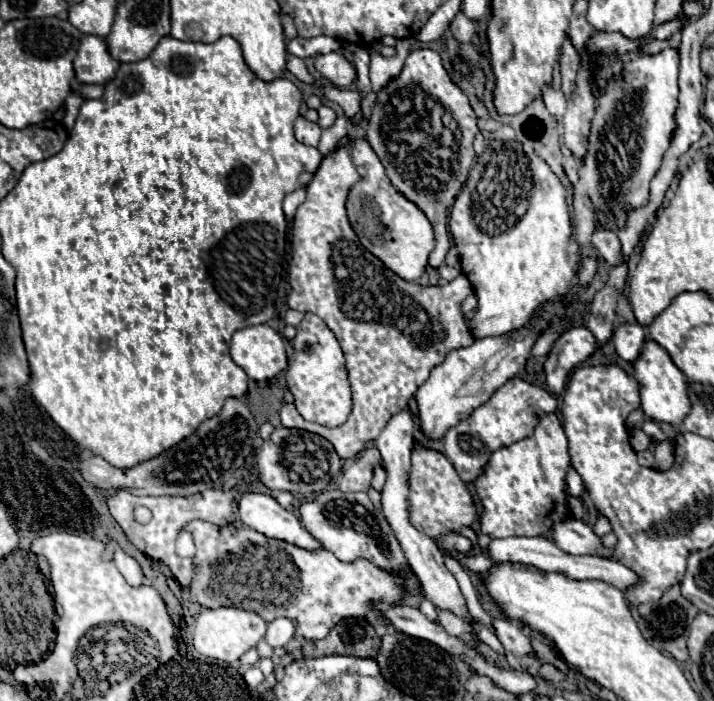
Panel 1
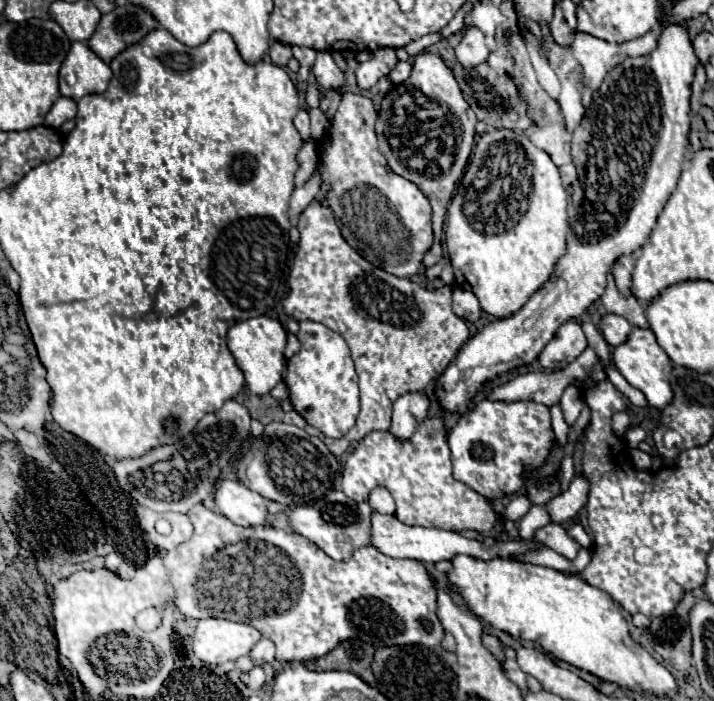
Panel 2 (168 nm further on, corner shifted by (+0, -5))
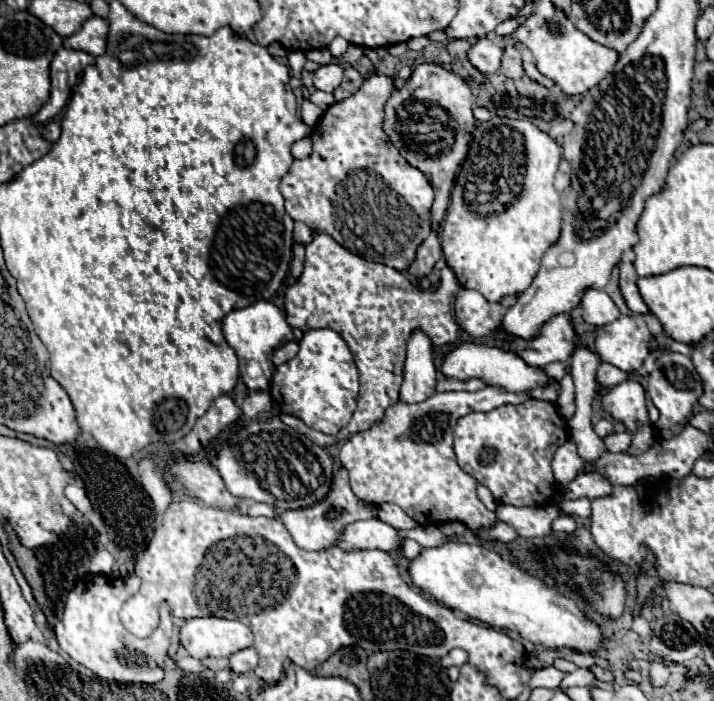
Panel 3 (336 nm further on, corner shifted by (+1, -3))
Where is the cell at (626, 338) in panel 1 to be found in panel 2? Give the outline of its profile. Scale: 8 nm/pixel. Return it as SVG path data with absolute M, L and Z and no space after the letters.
M602 314L600 316L600 332L610 346L622 344L628 338L630 330L632 330L632 326L618 314Z

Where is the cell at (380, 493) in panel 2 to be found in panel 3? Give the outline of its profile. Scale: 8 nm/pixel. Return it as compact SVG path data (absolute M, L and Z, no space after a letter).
M391 502L379 504L377 510L379 510L379 518L381 518L383 522L387 522L387 524L399 528L399 530L411 530L411 528L417 526L417 522L415 522L413 518L409 518L399 506L395 506L395 504L391 504Z

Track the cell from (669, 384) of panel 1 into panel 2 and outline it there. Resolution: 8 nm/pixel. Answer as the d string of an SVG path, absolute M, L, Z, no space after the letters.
M634 326L628 340L624 344L618 344L612 350L612 362L616 362L618 372L638 390L642 390L650 402L652 408L662 410L666 404L672 400L672 390L670 390L670 358L668 354L658 346L656 336L650 328L638 328Z

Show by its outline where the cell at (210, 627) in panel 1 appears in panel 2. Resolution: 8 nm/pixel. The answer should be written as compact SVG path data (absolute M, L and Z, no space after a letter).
M208 618L198 622L192 648L202 662L222 664L246 656L258 640L260 632L248 624Z

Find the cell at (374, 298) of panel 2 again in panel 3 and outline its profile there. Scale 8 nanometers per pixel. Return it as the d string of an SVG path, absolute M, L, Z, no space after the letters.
M313 228L313 240L305 246L305 260L303 260L303 272L297 278L297 282L287 290L285 294L285 312L287 312L287 322L291 328L299 328L299 330L311 330L311 328L331 328L335 332L339 332L339 336L347 342L347 346L353 352L353 360L357 364L359 370L359 400L357 400L357 410L353 414L353 420L335 436L327 436L323 432L317 432L313 428L309 428L303 420L299 420L297 416L291 414L281 414L281 422L291 426L293 430L299 430L301 434L305 434L307 438L311 438L315 444L319 446L331 446L337 444L341 440L347 440L349 436L357 434L357 432L365 432L369 428L373 428L375 424L379 424L385 416L385 410L399 400L399 386L403 382L403 364L405 364L405 354L407 354L407 342L411 332L421 330L429 336L433 348L445 346L445 344L453 344L459 340L461 328L457 326L453 312L451 312L451 300L455 298L455 294L461 290L455 274L451 268L443 268L441 270L441 286L437 290L421 290L415 284L411 284L403 272L383 266L383 264L375 264L375 262L367 262L361 256L351 254L349 250L345 250L341 244L337 244L327 232L315 230Z

